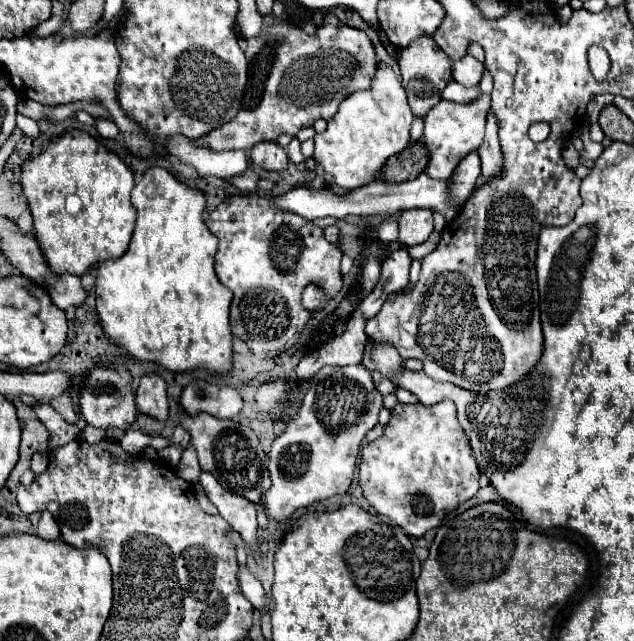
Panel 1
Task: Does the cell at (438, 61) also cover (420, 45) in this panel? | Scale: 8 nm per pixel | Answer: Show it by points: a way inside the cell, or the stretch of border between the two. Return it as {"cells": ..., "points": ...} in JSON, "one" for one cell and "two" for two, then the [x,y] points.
{"cells":"one","points":[[424,59]]}

